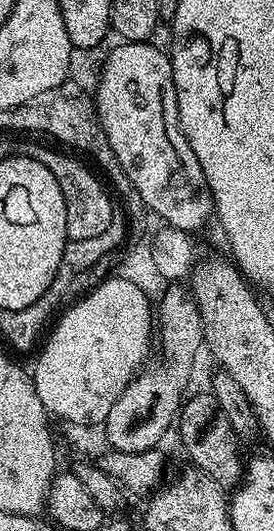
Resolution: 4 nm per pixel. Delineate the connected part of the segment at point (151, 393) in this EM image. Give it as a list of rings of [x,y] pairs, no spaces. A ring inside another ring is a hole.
[[[172,285],[161,298],[159,306],[155,312],[155,326],[161,350],[157,356],[158,360],[150,361],[137,375],[133,377],[131,383],[124,388],[123,394],[111,406],[111,412],[104,423],[109,443],[112,447],[119,448],[123,453],[142,453],[158,447],[162,442],[169,426],[176,421],[180,413],[181,405],[184,403],[184,394],[187,384],[193,374],[193,366],[199,348],[204,345],[204,324],[198,312],[198,306],[194,303],[190,293],[180,285]]]

